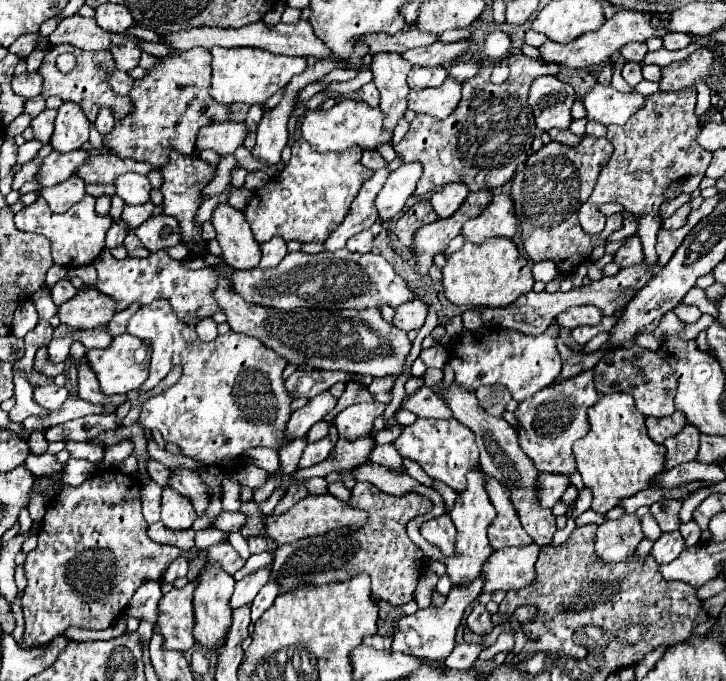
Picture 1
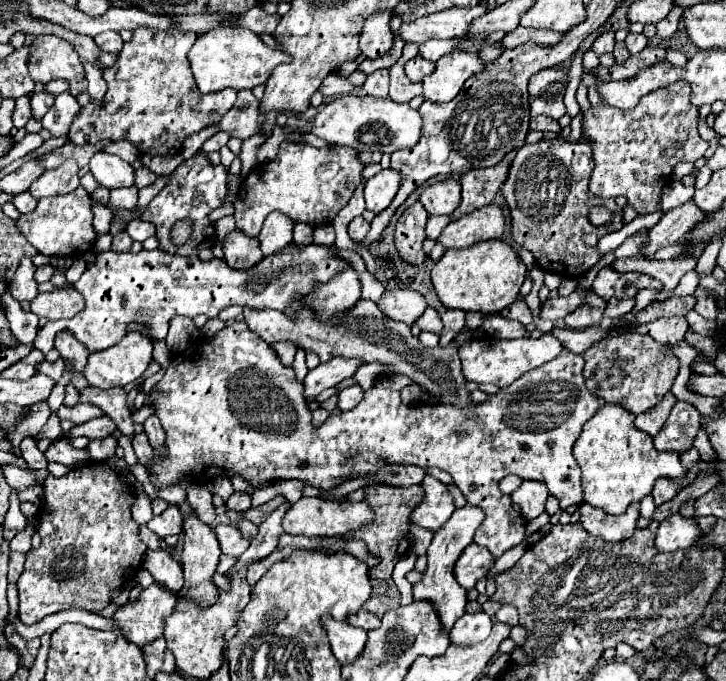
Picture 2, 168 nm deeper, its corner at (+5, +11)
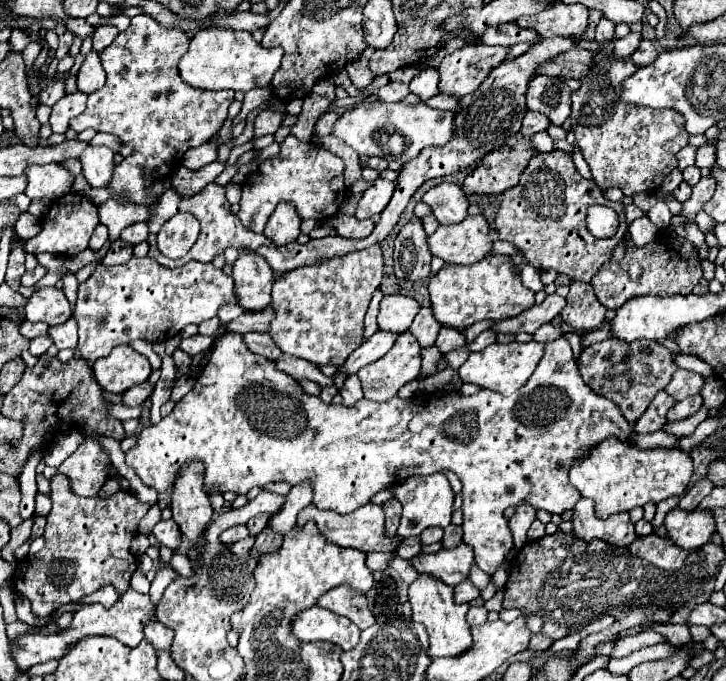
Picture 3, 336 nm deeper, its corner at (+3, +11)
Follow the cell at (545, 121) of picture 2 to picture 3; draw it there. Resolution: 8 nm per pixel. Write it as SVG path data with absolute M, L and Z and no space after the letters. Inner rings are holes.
M528 111L528 113L524 115L524 119L522 119L522 129L520 129L520 133L526 135L526 137L530 137L532 133L536 133L536 131L546 131L548 127L550 127L550 119L548 119L546 115Z

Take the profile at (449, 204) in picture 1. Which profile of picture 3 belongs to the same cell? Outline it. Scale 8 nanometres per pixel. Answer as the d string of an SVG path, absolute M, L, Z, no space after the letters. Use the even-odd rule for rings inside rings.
M440 183L440 185L432 187L430 191L424 193L422 201L426 205L430 205L430 209L440 225L464 221L466 209L470 205L462 187L456 183Z

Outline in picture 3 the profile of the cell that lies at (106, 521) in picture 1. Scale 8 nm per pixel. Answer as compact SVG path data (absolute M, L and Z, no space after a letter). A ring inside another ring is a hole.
M62 473L50 479L50 497L52 511L46 517L46 545L40 553L22 559L16 575L12 575L14 589L30 599L32 613L38 619L48 617L60 605L80 601L104 585L114 585L118 593L124 593L138 567L130 543L138 535L138 521L150 509L150 505L140 503L130 491L118 491L106 499L100 495L78 497L70 493L70 481Z

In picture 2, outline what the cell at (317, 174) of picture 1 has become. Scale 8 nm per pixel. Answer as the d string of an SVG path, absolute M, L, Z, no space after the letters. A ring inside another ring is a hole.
M284 141L274 161L258 163L244 179L234 201L236 229L248 237L258 237L266 215L272 211L282 211L294 223L304 221L312 227L332 223L362 181L362 169L364 163L354 149L318 149L308 143Z

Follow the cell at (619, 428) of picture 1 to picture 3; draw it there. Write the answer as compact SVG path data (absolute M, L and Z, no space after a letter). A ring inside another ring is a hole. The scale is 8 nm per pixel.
M608 437L602 445L594 445L590 453L578 457L570 469L570 483L596 503L596 515L606 519L608 515L630 511L634 507L646 505L648 501L660 503L670 495L682 495L692 477L692 459L678 447L654 447L640 449L634 441L618 441L618 437Z

